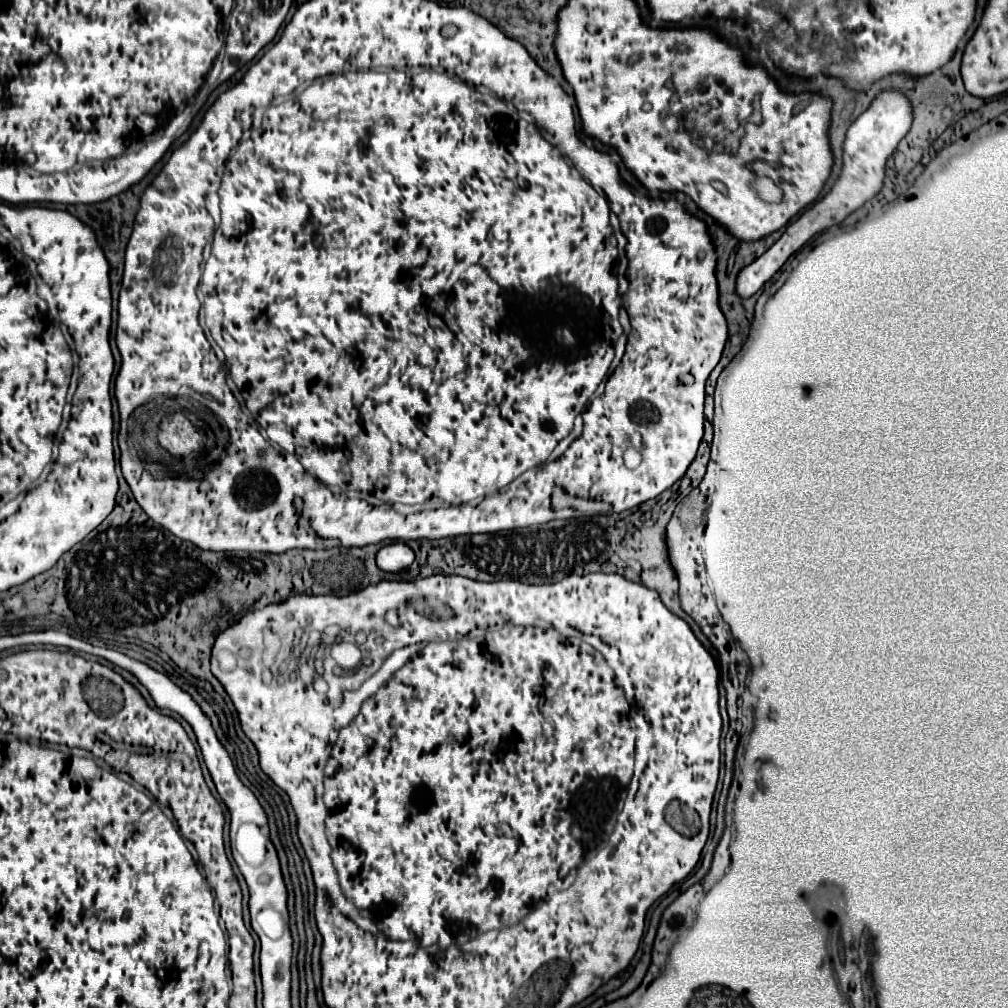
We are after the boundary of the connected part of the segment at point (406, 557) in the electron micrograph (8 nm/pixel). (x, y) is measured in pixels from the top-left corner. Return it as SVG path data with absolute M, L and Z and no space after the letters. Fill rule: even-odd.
M403 542L389 544L377 552L377 566L383 572L401 572L401 570L409 568L413 564L413 560L415 560L413 550Z

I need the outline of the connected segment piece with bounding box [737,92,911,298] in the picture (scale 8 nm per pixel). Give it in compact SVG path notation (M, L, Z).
M885 92L879 94L877 100L871 104L867 112L863 112L847 130L845 142L843 142L843 168L839 178L835 180L833 188L813 206L809 206L797 220L793 220L783 236L763 254L759 256L751 266L743 268L739 272L737 290L739 296L753 296L785 262L791 254L795 254L809 238L815 234L843 222L851 212L861 208L867 200L871 200L881 188L885 178L885 160L895 152L895 146L899 140L907 134L911 126L911 106L905 96L897 92Z

